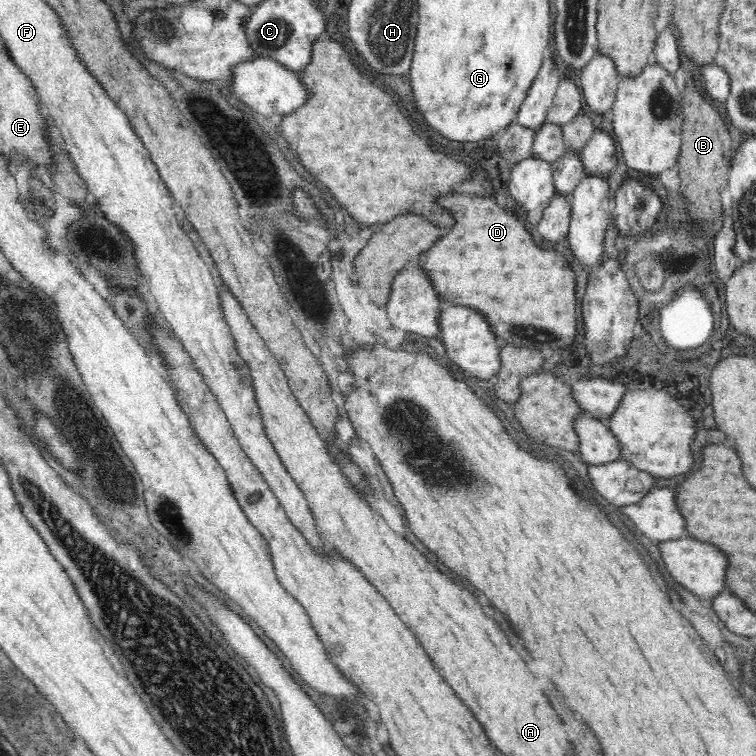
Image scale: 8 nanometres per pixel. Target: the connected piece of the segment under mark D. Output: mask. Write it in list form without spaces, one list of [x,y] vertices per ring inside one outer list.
[[[454,194],[440,196],[438,200],[456,218],[457,225],[452,236],[440,238],[428,252],[420,254],[420,266],[424,267],[425,274],[441,299],[446,304],[462,305],[480,311],[492,324],[492,331],[501,343],[538,351],[574,345],[580,332],[580,314],[576,298],[578,278],[572,269],[570,258],[552,246],[544,248],[538,245],[518,212],[512,207],[500,206],[489,195]]]

